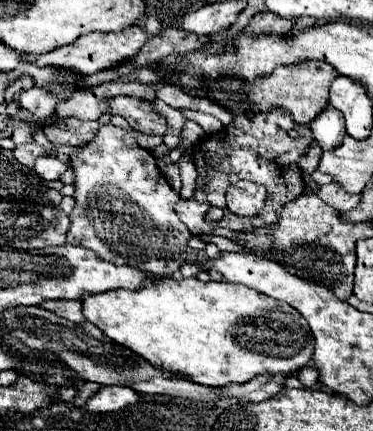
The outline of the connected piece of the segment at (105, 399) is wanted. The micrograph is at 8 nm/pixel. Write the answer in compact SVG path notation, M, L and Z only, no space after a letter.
M100 387L100 391L86 401L80 409L86 413L112 413L126 405L134 405L138 401L138 393L130 391L130 387Z

